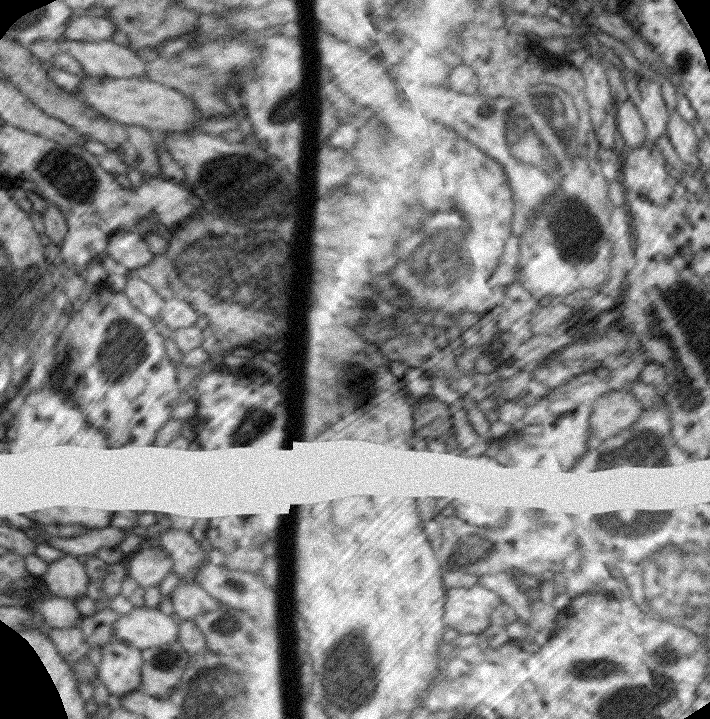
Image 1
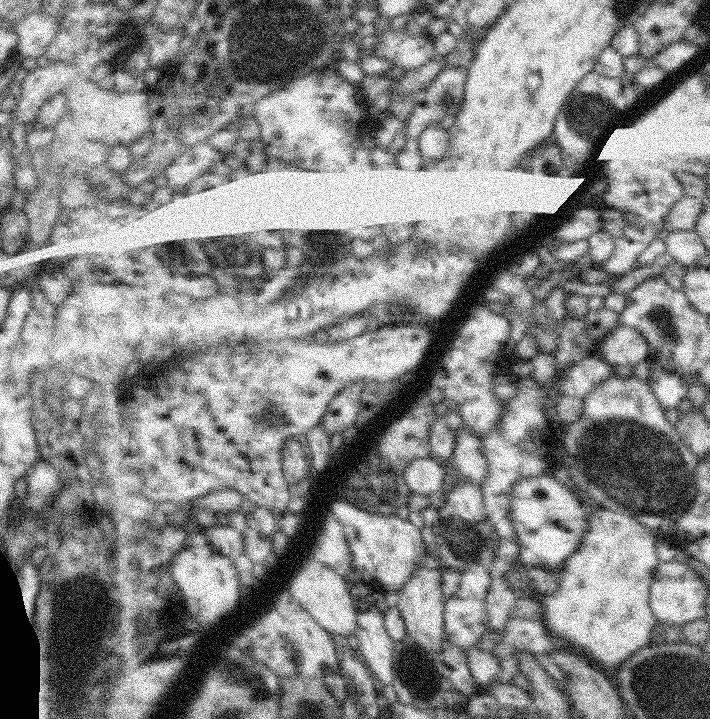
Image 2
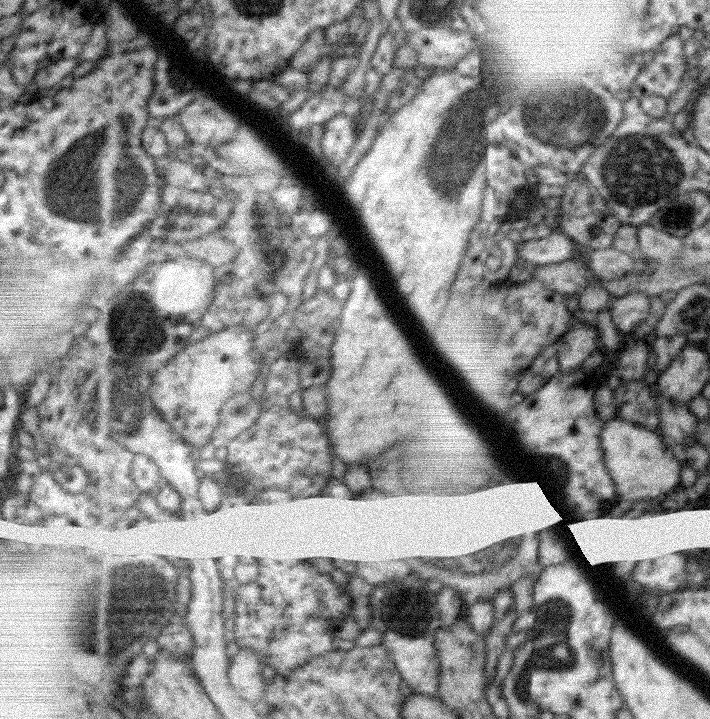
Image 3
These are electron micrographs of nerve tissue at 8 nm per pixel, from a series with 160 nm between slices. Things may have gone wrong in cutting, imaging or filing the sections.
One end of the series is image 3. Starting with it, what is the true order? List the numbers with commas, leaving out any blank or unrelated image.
3, 1, 2

